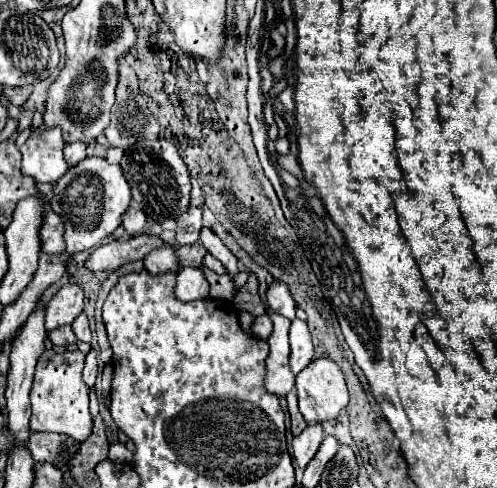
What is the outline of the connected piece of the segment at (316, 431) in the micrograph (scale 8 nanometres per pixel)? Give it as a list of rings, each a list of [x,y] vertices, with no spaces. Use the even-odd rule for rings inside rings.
[[[308,426],[302,434],[298,434],[292,440],[292,452],[300,468],[306,468],[306,464],[314,458],[322,440],[324,440],[322,426]]]

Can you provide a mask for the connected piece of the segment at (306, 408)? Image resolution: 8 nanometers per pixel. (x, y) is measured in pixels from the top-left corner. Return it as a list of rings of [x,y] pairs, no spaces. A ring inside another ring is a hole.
[[[318,358],[296,378],[300,412],[306,422],[334,420],[348,404],[348,390],[344,376],[336,362]]]

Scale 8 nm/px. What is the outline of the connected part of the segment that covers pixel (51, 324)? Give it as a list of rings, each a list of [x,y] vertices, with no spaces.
[[[68,284],[62,286],[46,306],[46,330],[56,330],[58,326],[72,324],[76,316],[82,312],[84,292],[82,288]]]

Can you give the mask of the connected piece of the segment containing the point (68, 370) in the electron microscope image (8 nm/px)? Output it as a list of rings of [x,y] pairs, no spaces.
[[[46,350],[36,364],[36,374],[30,390],[32,402],[32,432],[66,432],[74,440],[86,440],[92,434],[92,414],[88,408],[88,386],[82,380],[84,354],[80,350]]]

